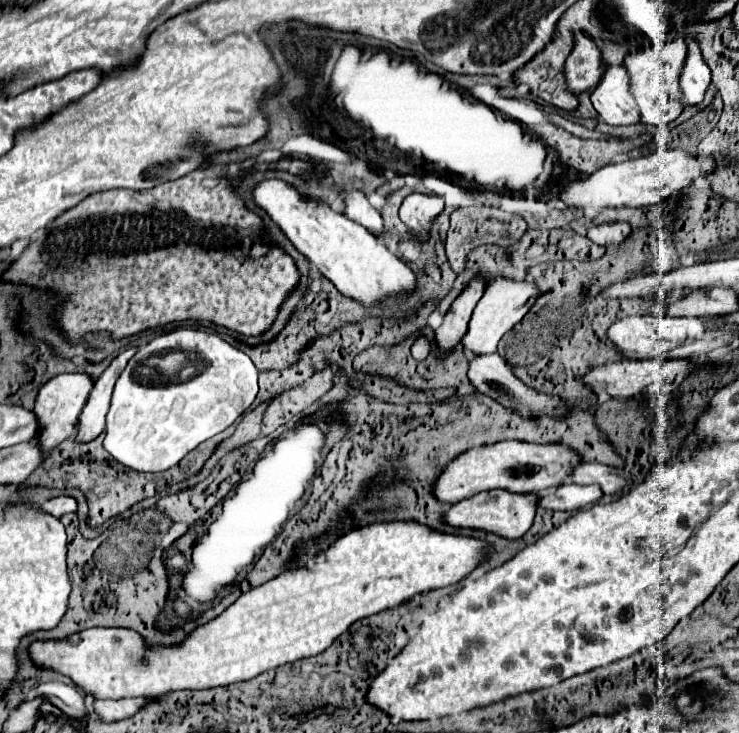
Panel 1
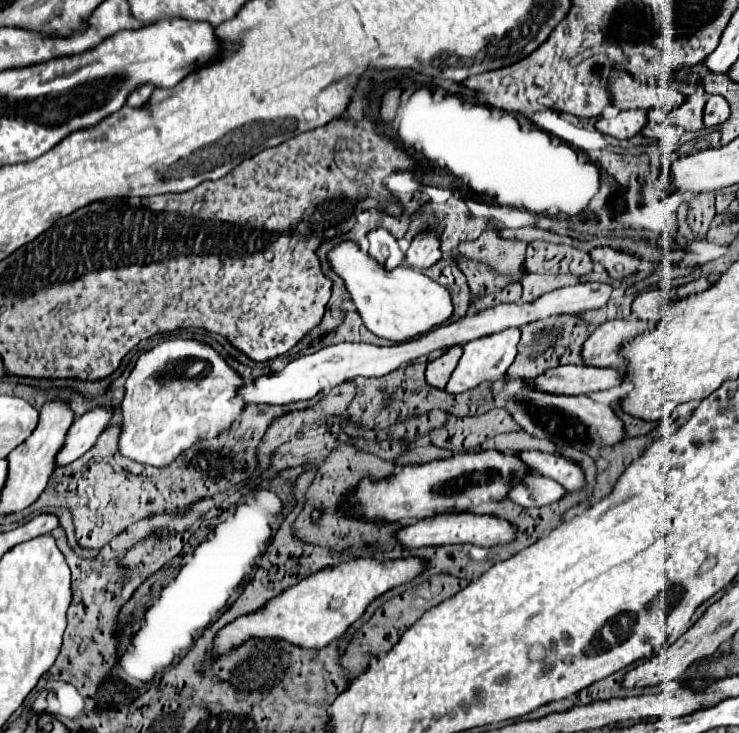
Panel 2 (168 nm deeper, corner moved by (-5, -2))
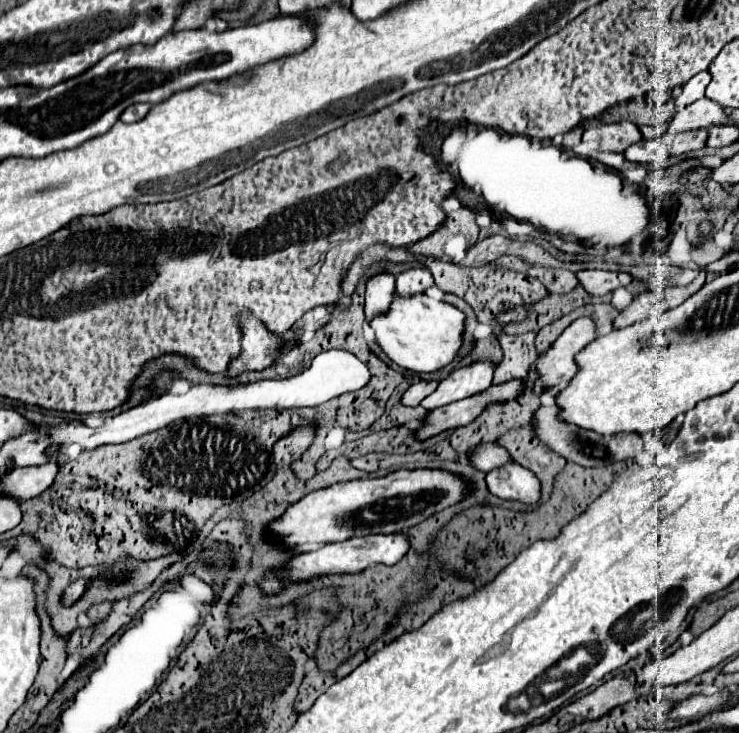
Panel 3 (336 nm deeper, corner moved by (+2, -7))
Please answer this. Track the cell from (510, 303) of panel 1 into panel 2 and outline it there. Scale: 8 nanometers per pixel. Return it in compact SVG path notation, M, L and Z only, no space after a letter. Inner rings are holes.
M506 328L506 330L500 330L500 332L494 332L490 336L484 336L484 338L476 338L468 344L464 344L464 354L456 366L456 370L452 372L448 384L446 384L446 390L450 394L458 394L458 392L464 392L464 390L470 390L474 386L478 386L480 382L486 382L486 380L498 380L502 378L502 374L506 374L508 366L512 364L514 356L516 356L516 344L520 340L520 330L518 328Z

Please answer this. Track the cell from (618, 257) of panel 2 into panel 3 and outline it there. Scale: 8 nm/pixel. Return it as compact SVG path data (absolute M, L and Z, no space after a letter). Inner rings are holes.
M587 269L577 273L579 285L595 297L607 295L615 291L617 287L627 287L631 283L629 273L613 273L613 271L597 271L597 269Z

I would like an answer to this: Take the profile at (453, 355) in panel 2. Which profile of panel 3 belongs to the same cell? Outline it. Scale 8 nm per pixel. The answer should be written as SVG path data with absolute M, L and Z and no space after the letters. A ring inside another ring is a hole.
M419 381L419 383L413 383L401 397L401 403L407 405L407 407L417 407L427 395L431 395L437 387L437 381Z

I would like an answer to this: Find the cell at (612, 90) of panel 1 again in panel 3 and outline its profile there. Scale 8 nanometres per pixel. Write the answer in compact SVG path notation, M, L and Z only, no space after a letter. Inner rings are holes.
M629 121L613 123L613 125L601 125L597 127L599 133L599 145L605 153L623 153L629 145L641 141L641 133L637 125Z

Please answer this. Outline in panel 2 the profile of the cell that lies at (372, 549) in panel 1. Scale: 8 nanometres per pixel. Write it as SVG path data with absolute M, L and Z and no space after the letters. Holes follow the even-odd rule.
M416 556L398 558L398 560L390 560L390 558L340 560L338 564L326 566L302 578L298 584L270 598L258 610L228 622L214 636L212 656L218 658L222 654L228 654L230 650L240 648L248 640L266 640L266 638L278 638L302 650L322 650L330 642L342 638L348 632L348 628L364 616L372 600L380 598L382 594L386 594L388 590L400 584L412 582L416 576L420 576L420 572L426 566L428 560Z

